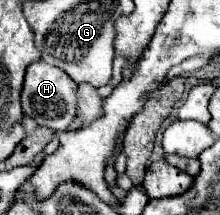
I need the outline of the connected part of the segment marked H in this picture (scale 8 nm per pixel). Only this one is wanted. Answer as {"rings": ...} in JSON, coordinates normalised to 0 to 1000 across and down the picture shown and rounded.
{"rings":[[[195,279],[150,288],[114,344],[114,391],[105,391],[105,437],[95,437],[105,521],[186,586],[214,586],[250,614],[295,605],[341,549],[341,493],[350,493],[341,409],[350,391],[277,316],[223,307]]]}

